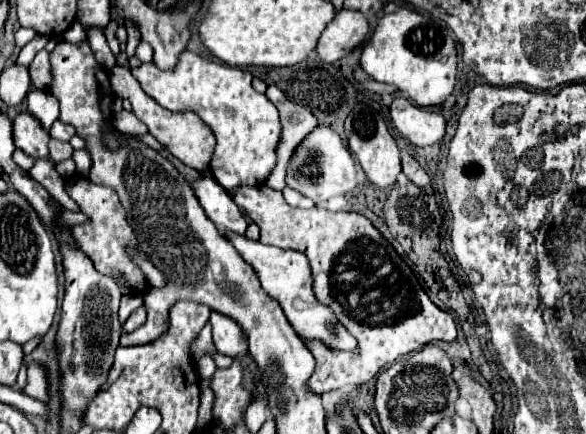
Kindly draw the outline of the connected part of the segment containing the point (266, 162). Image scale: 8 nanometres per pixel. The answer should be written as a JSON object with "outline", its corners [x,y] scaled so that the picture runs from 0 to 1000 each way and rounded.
{"outline":[[[312,118],[295,159],[271,159],[265,145],[244,145],[227,159],[241,205],[275,247],[295,260],[336,260],[370,311],[370,339],[357,376],[363,412],[394,445],[415,426],[449,426],[473,380],[473,334],[480,325],[480,274],[473,247],[428,196],[432,173],[408,154],[374,141],[353,141],[333,122]]]}

